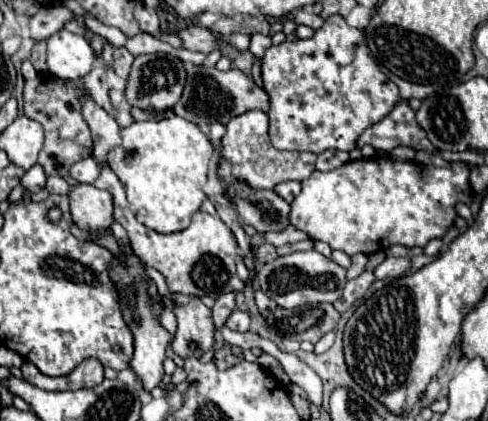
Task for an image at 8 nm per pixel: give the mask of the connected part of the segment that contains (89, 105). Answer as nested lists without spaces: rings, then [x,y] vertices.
[[[82,93],[80,99],[82,99],[82,115],[92,131],[92,137],[94,137],[94,153],[92,155],[98,163],[104,163],[108,151],[122,141],[120,127],[114,121],[114,117],[110,113],[106,113],[102,107],[98,107],[90,95]]]

